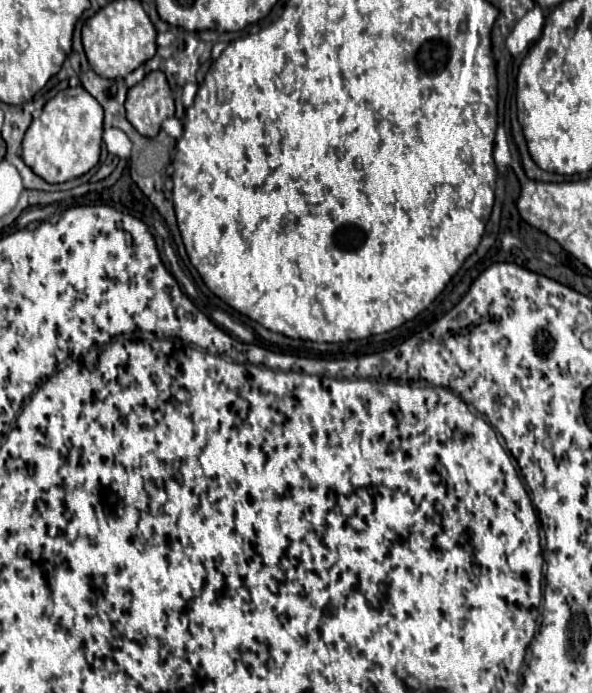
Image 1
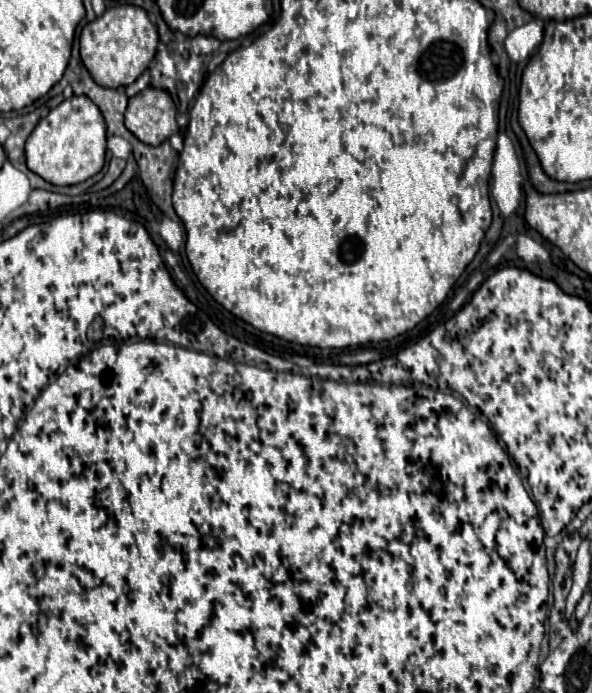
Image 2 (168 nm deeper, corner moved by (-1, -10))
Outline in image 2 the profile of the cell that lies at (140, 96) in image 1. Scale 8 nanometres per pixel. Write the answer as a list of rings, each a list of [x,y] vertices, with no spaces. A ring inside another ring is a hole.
[[[148,86],[128,100],[124,112],[126,128],[144,144],[158,146],[170,134],[178,132],[176,106],[170,94],[162,88]]]

